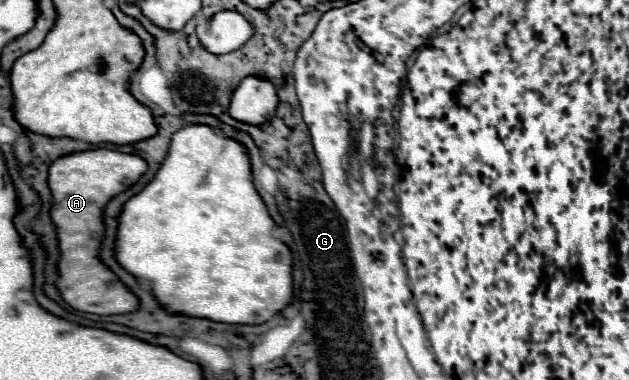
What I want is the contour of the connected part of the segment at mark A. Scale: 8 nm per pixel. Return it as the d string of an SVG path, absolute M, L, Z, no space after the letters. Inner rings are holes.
M97 148L87 152L75 152L69 156L57 158L49 168L49 188L53 194L53 208L51 218L59 228L59 246L61 246L61 260L59 260L59 280L57 286L61 290L61 296L67 304L71 304L77 310L89 312L89 314L125 314L139 308L139 298L133 294L131 288L127 288L115 272L101 262L99 250L101 242L105 238L105 224L103 224L103 210L107 202L127 190L131 184L135 184L143 174L147 172L147 162L137 154L123 154L117 150Z

